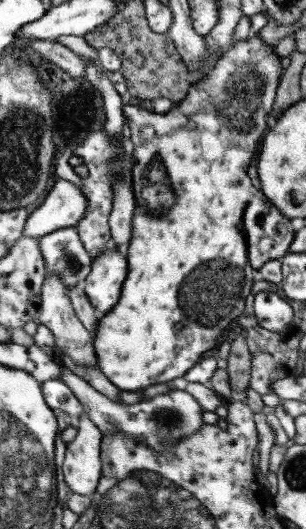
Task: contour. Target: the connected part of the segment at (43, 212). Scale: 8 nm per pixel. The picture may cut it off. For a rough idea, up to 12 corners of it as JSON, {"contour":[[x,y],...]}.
{"contour":[[55,179],[26,217],[22,235],[73,227],[86,207],[80,188]]}

